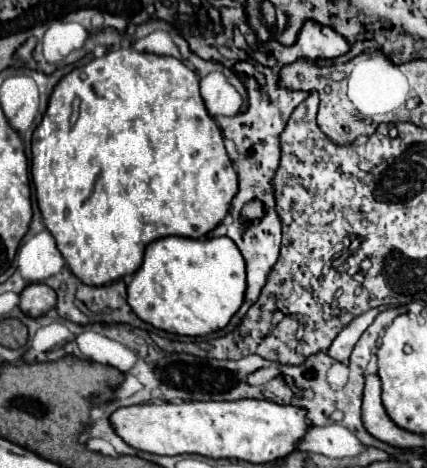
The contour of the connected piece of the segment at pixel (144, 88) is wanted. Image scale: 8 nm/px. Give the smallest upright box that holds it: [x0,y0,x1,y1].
[32,46,238,286]

